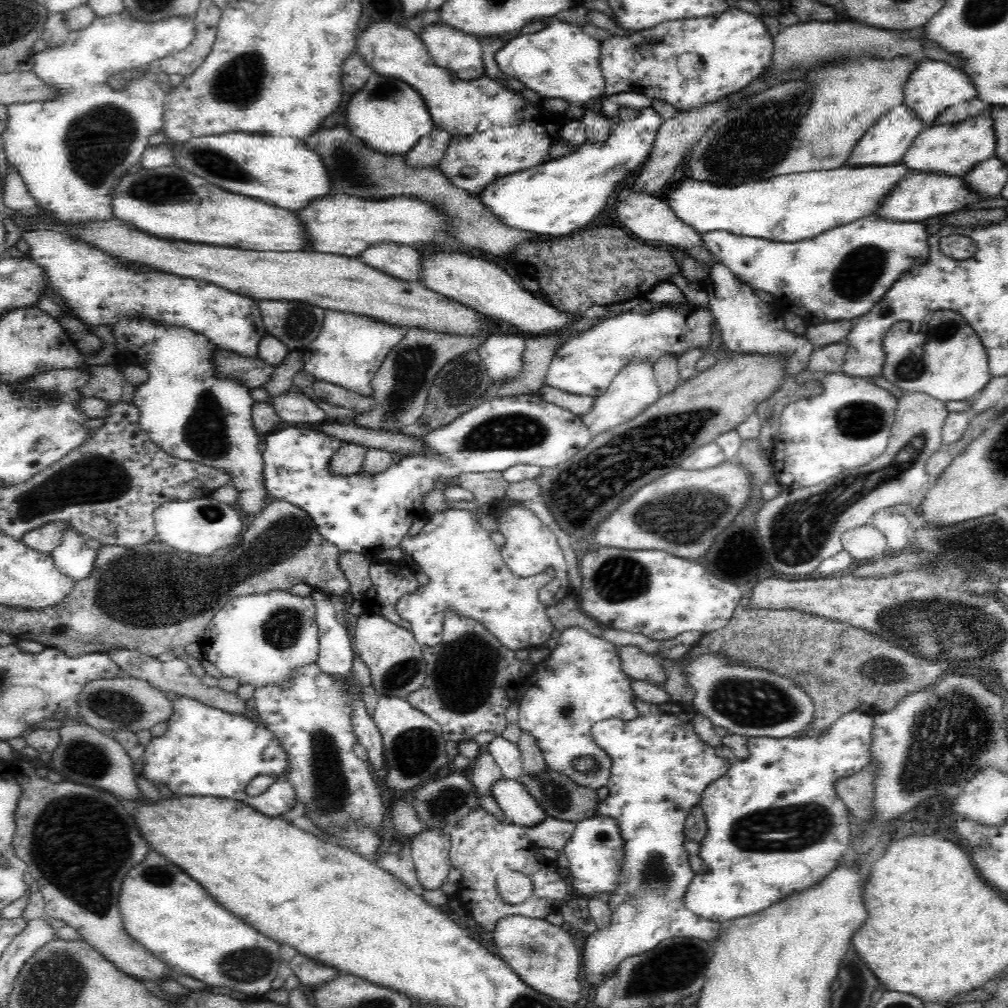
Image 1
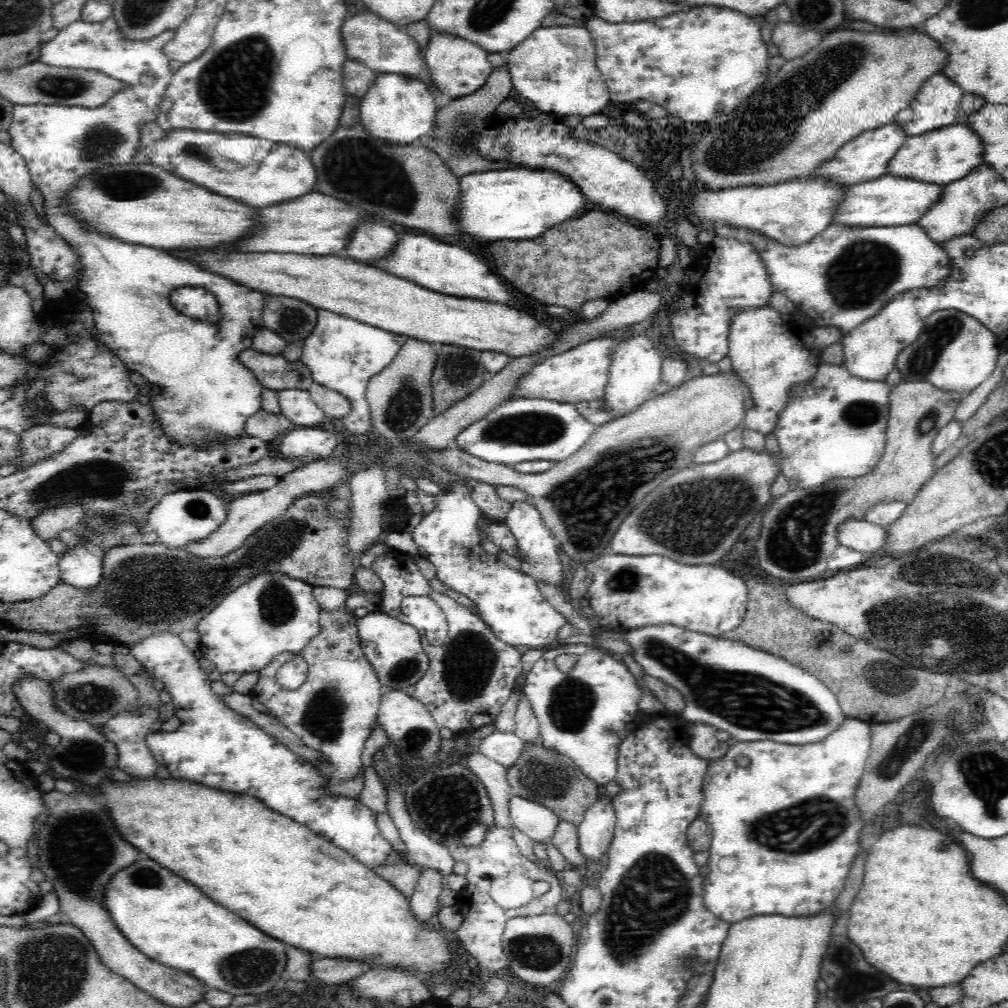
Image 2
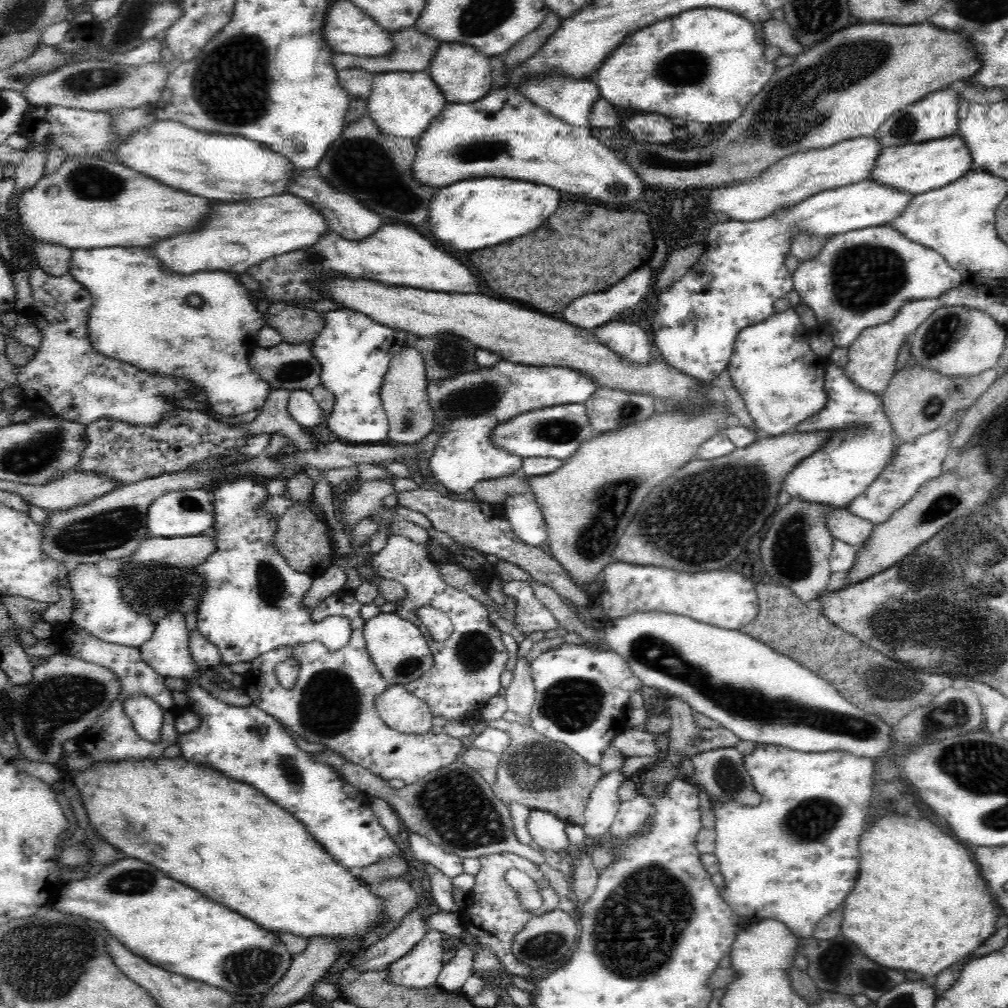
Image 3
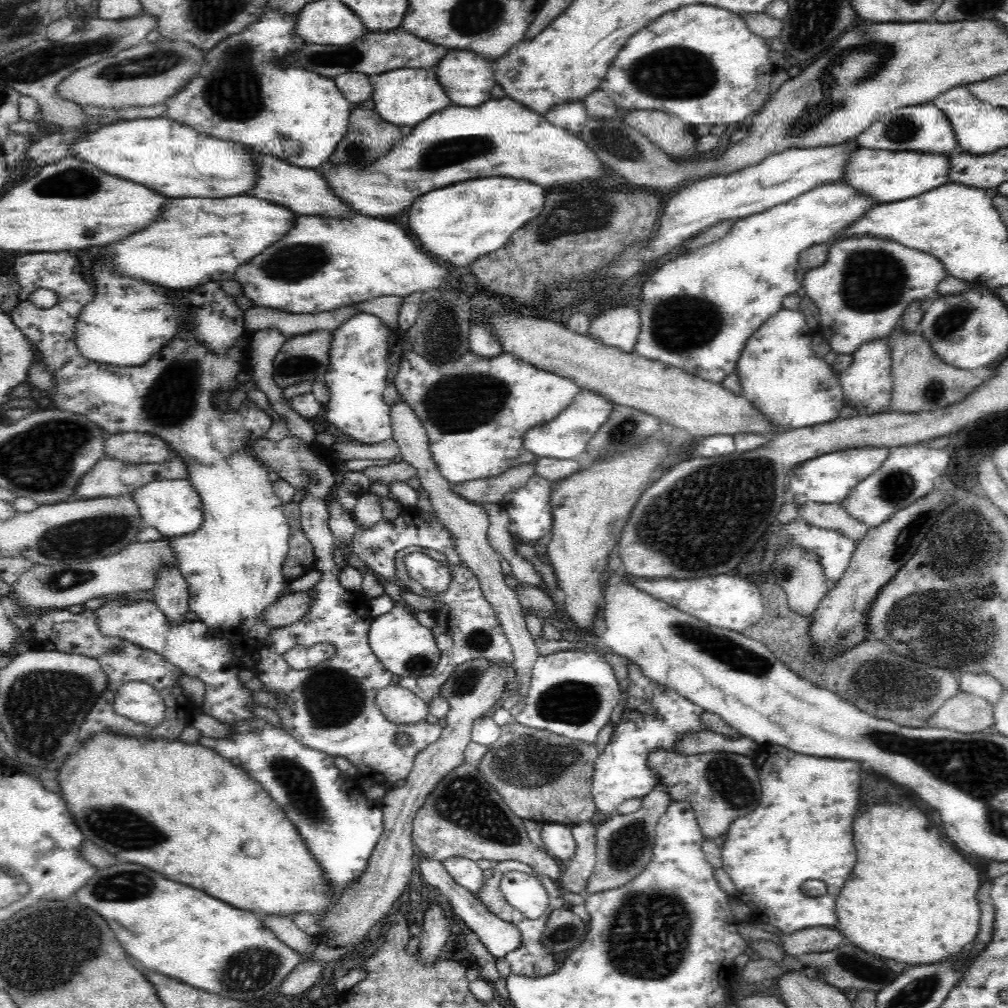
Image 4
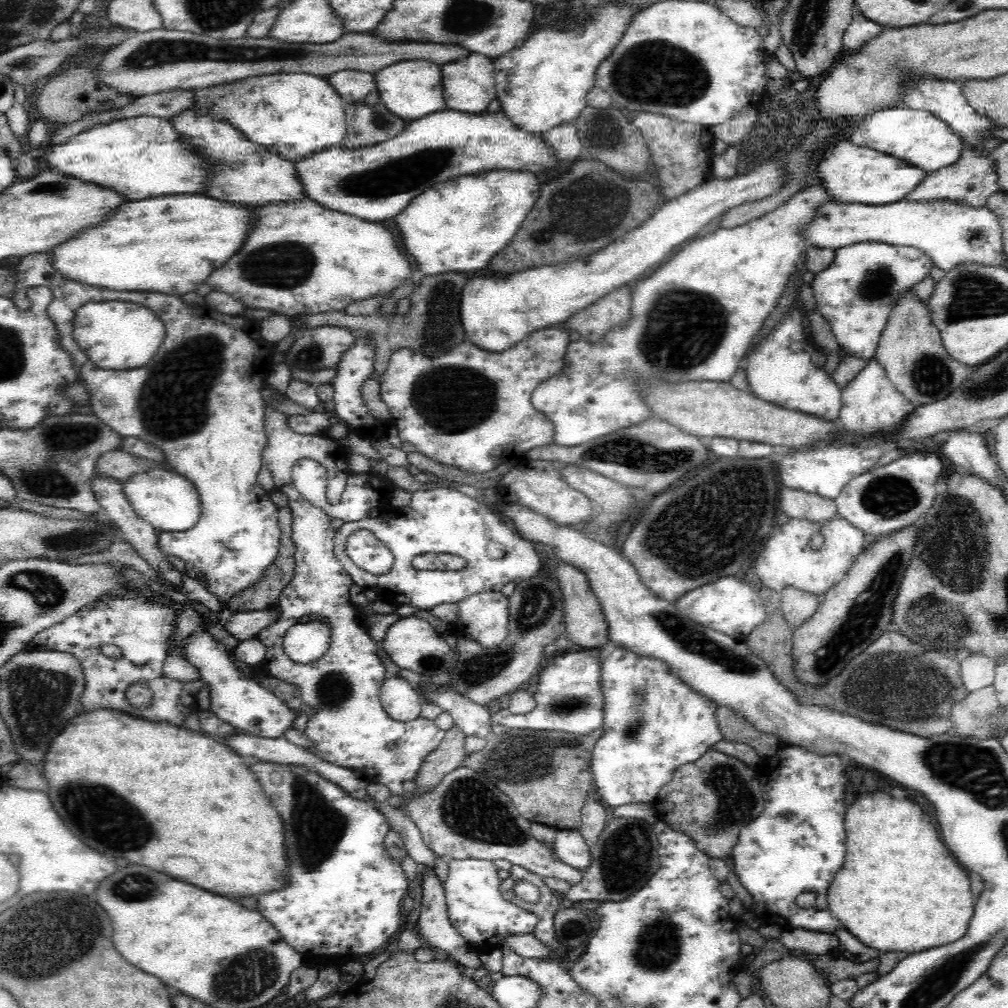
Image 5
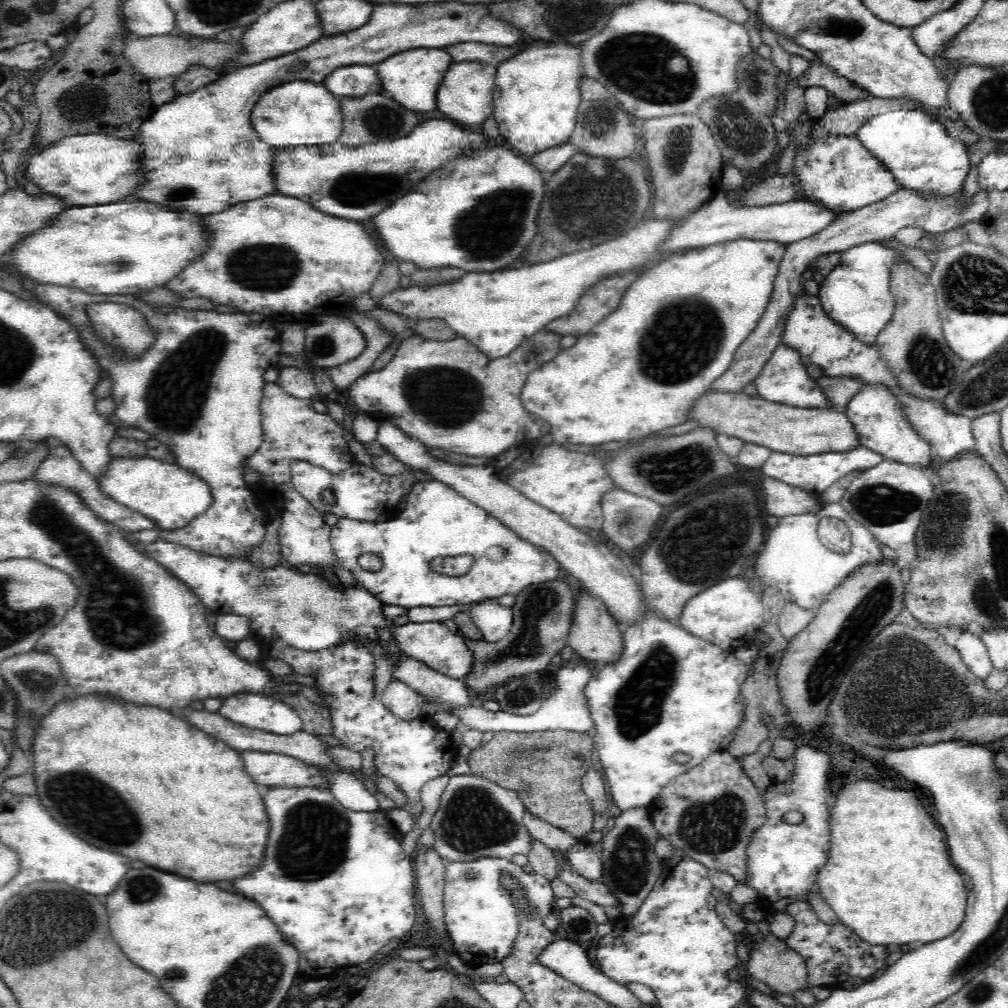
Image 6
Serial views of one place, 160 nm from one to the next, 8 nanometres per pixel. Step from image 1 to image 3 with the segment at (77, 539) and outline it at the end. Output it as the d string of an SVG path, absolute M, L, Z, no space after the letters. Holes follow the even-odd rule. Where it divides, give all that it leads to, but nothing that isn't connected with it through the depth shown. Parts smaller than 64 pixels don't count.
M97 563L80 564L76 569L68 570L74 594L71 613L74 623L100 640L126 647L139 648L150 638L155 629L154 623L148 619L148 615L132 610L126 601L122 601L120 585L115 582L115 578L102 575L103 571L99 570Z

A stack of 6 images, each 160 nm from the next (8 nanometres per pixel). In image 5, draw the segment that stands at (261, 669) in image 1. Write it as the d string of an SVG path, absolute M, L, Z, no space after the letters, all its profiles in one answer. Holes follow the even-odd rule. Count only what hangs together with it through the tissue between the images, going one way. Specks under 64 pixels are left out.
M34 253L21 257L20 264L16 266L15 276L15 294L11 299L14 301L14 306L18 308L18 311L24 312L31 307L31 301L37 289L48 287L51 292L53 292L53 298L51 303L48 305L46 315L49 316L50 321L54 324L54 329L56 329L58 334L58 343L61 344L62 349L66 350L66 353L68 353L68 356L72 359L74 369L78 372L78 379L82 381L82 385L84 386L84 389L86 389L86 393L88 393L86 405L90 406L91 414L96 415L98 420L102 421L103 424L106 424L106 426L122 438L135 437L139 440L145 441L146 443L152 444L153 446L161 448L165 457L165 466L194 483L195 488L197 488L197 494L201 500L201 515L198 522L192 528L186 529L184 532L162 532L159 536L158 544L165 554L174 556L178 560L184 562L185 576L197 579L203 584L207 591L212 593L212 596L216 596L216 598L218 598L221 606L226 607L238 593L246 590L252 585L255 585L259 581L259 578L266 574L266 569L270 568L270 565L274 564L274 560L278 558L277 552L279 551L279 546L281 545L281 530L279 530L278 516L279 508L274 504L274 502L272 502L270 496L271 492L264 490L256 479L256 476L258 476L262 466L264 466L262 463L262 452L264 451L264 447L267 446L267 437L265 434L266 403L260 395L260 389L262 388L262 383L267 380L269 370L274 362L274 346L270 346L270 344L266 343L266 341L258 335L259 321L252 320L246 316L228 315L216 312L216 310L208 310L207 306L204 308L204 304L202 304L202 308L188 307L184 304L184 302L182 302L179 295L166 295L162 293L156 294L156 292L150 291L102 292L102 290L107 290L107 288L90 287L89 284L75 282L75 280L70 280L69 278L65 278L65 276L58 274L57 270L55 270L55 267L53 266L53 259L50 259L50 254ZM112 300L138 302L138 304L152 310L152 312L154 312L156 316L159 316L159 319L165 324L167 333L163 343L158 349L158 354L155 354L148 364L142 365L140 368L122 370L122 372L118 372L118 370L100 370L100 368L96 368L96 366L92 364L92 361L86 357L86 354L81 351L78 343L76 343L76 341L72 338L74 315L75 312L83 306L84 302Z

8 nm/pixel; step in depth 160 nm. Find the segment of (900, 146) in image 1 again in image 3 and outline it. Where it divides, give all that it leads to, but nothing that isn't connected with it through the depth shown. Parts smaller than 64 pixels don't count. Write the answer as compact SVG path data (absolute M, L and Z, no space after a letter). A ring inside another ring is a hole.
M858 136L858 138L842 140L838 144L830 145L825 149L810 149L808 152L792 153L770 164L761 175L757 177L732 183L729 187L720 187L710 192L710 198L706 200L706 210L702 216L708 212L724 212L728 214L732 221L754 222L762 220L762 217L772 215L772 212L782 206L782 204L798 204L806 197L814 196L816 193L824 192L826 189L840 188L842 185L856 184L858 181L870 180L870 172L873 164L879 156L879 152L884 148L879 140L873 136Z

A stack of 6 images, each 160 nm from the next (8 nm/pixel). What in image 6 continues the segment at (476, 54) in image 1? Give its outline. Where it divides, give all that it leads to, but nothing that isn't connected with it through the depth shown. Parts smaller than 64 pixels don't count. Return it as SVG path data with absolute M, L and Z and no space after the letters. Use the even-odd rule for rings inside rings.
M460 62L452 64L444 76L443 84L438 88L435 98L437 111L444 117L454 120L466 127L481 126L488 116L493 114L494 78L496 78L495 66L482 66L480 62Z

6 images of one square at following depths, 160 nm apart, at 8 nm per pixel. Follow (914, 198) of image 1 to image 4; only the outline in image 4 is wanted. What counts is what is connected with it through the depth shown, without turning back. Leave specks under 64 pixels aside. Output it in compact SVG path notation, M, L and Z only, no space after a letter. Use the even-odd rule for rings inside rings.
M846 182L818 185L785 203L761 213L736 220L726 234L697 251L679 254L662 266L642 288L641 330L633 348L636 355L658 360L702 380L720 383L736 371L738 356L746 340L770 317L783 308L782 300L801 288L796 281L797 257L813 244L832 241L838 232L862 220L862 216L882 202L857 192Z

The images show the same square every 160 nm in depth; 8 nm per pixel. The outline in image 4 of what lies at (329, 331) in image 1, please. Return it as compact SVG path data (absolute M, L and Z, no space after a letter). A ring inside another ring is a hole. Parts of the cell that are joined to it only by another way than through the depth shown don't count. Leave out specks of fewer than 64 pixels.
M360 312L346 318L330 333L332 342L328 348L329 364L322 376L322 382L329 390L329 401L326 404L328 423L338 431L339 437L355 443L376 445L390 442L393 434L390 407L382 396L388 386L391 330L378 316Z

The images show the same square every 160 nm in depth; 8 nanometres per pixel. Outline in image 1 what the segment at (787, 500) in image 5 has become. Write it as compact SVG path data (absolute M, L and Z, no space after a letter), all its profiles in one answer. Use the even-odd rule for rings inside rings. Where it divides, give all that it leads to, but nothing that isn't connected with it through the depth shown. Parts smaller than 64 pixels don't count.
M871 523L842 533L841 541L854 560L876 559L886 554L885 536Z

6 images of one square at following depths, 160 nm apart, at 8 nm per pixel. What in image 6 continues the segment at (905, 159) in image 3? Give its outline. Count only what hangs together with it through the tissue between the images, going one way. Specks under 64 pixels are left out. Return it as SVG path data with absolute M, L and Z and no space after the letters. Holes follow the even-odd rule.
M815 118L808 119L798 129L796 162L793 163L801 197L823 204L830 210L847 213L884 200L900 190L893 174L855 136L828 135L810 141L812 119Z

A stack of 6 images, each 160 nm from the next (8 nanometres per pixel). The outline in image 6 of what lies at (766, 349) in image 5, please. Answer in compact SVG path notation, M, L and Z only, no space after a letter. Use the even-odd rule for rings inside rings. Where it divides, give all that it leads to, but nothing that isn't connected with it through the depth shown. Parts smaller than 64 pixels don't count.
M780 343L762 366L753 380L757 390L757 396L771 403L780 403L788 407L807 409L826 409L833 407L824 392L817 385L817 381L809 377L806 365L799 358L799 352L795 348Z

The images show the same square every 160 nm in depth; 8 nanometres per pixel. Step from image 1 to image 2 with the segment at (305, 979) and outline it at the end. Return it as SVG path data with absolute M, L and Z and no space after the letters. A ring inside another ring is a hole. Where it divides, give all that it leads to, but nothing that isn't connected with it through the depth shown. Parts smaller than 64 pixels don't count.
M315 957L310 960L309 970L311 976L320 983L340 985L369 972L371 964L350 959Z

